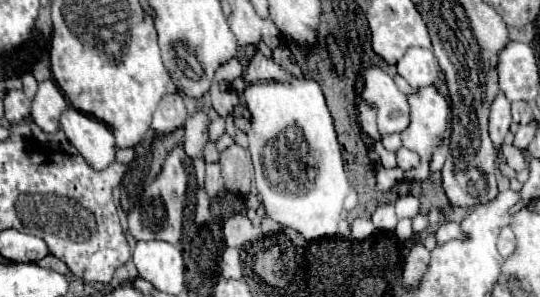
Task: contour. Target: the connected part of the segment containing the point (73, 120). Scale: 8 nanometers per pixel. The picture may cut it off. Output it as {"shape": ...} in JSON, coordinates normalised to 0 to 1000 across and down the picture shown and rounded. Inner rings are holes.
{"shape":[[[126,360],[111,394],[111,421],[126,475],[174,569],[193,569],[204,556],[204,542],[211,542],[211,455],[189,407]]]}

